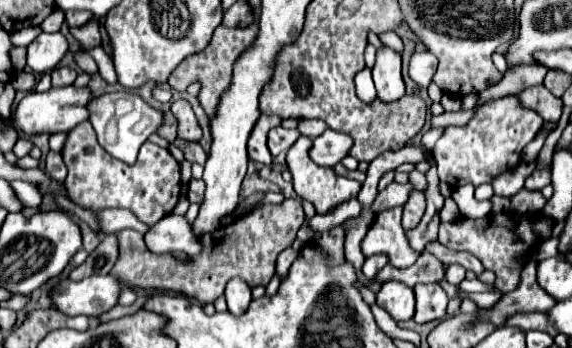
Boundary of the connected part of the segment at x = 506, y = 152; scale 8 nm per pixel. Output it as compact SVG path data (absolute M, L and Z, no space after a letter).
M513 95L489 101L479 107L477 115L465 127L447 127L439 137L433 151L439 179L451 187L465 183L473 183L475 187L491 183L497 175L519 165L523 147L535 139L539 127L541 117L531 109L523 109Z

